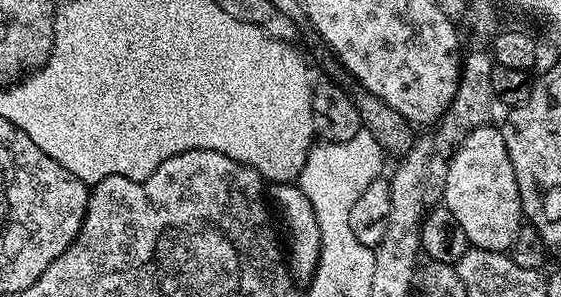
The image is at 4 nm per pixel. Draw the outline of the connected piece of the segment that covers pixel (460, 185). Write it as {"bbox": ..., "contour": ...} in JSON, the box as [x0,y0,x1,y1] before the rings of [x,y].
{"bbox":[441,125,524,252],"contour":[[[494,125],[468,133],[468,141],[452,157],[445,187],[441,188],[444,205],[460,221],[460,229],[468,237],[470,247],[485,251],[509,252],[518,231],[524,225],[520,189],[516,185],[516,173],[508,157],[506,142],[501,130]]]}

